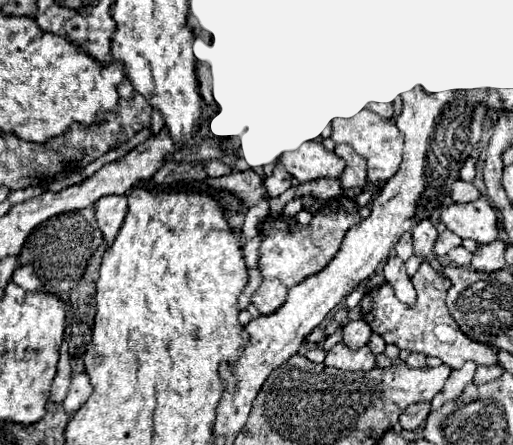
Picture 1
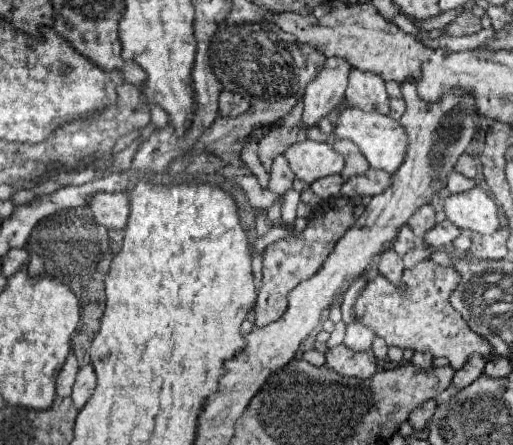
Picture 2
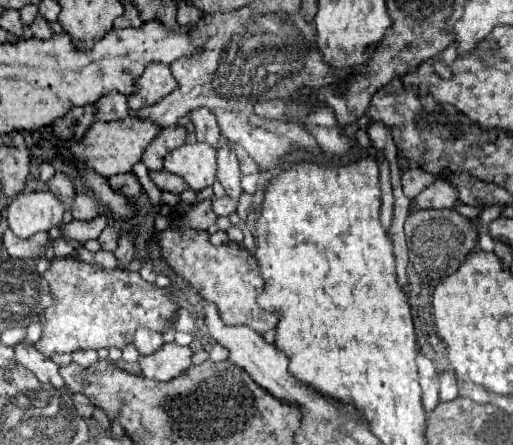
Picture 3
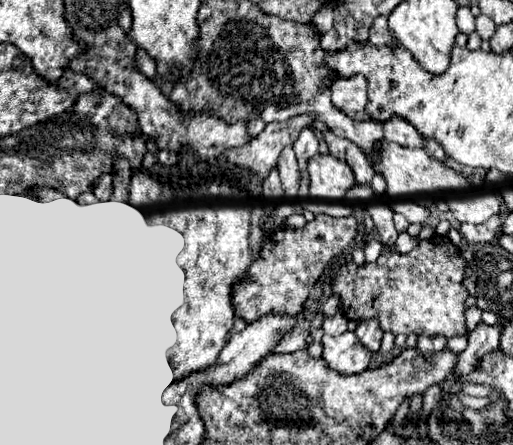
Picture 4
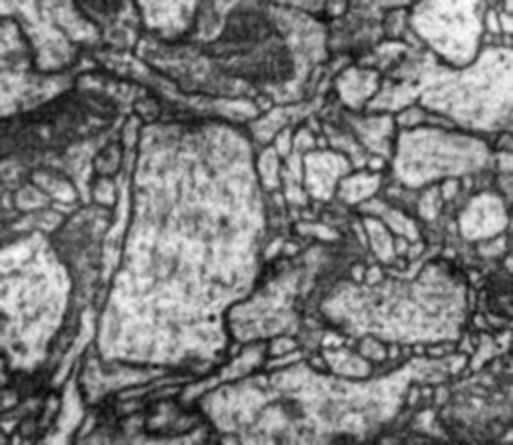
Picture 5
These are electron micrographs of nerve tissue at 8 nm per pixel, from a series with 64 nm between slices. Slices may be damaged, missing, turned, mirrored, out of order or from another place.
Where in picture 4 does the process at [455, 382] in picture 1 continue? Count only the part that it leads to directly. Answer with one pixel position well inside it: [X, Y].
[484, 340]

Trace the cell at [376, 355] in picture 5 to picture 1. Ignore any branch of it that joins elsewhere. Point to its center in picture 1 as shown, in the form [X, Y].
[356, 334]

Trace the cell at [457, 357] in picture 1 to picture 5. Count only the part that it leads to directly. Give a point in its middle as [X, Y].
[432, 312]

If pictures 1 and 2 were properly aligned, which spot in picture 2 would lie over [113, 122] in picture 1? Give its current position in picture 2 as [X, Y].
[114, 123]

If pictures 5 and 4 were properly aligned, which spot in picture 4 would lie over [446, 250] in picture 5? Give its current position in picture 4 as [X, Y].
[442, 228]

